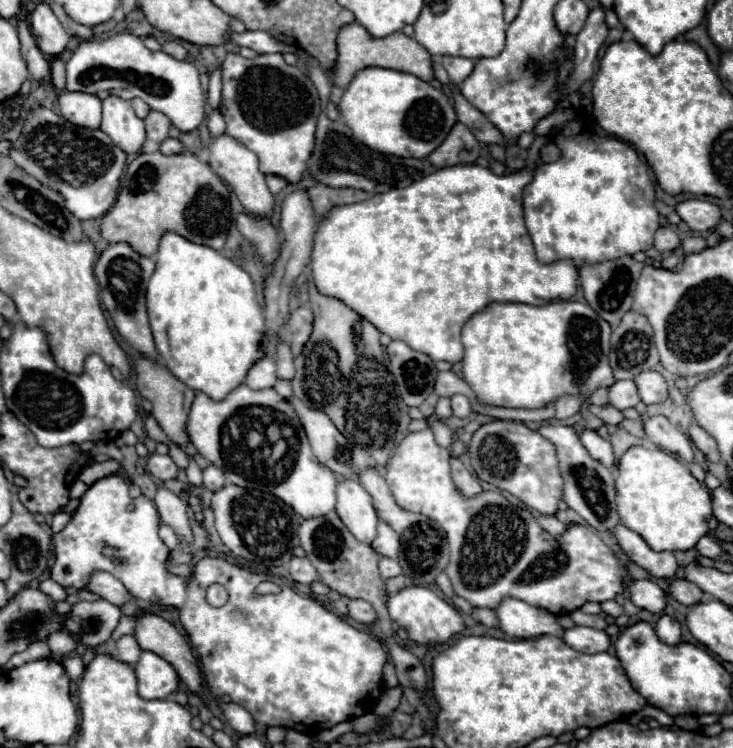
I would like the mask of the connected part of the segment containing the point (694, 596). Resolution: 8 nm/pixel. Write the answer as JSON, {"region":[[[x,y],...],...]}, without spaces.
{"region":[[[674,580],[670,584],[670,592],[678,602],[682,602],[688,608],[696,606],[696,604],[700,604],[704,600],[704,592],[696,584],[692,584],[688,580]]]}

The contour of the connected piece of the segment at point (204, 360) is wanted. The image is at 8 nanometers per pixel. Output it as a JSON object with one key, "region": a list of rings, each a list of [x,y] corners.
{"region":[[[172,232],[164,234],[160,240],[154,260],[156,270],[148,282],[146,300],[156,350],[164,366],[186,386],[208,394],[212,400],[224,400],[244,382],[250,366],[264,356],[264,346],[268,342],[264,334],[264,314],[258,304],[252,278],[220,252],[208,246],[196,246]]]}

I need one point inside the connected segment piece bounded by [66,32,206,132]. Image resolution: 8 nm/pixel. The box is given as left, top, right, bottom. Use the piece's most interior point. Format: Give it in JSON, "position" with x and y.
{"position":[121,65]}

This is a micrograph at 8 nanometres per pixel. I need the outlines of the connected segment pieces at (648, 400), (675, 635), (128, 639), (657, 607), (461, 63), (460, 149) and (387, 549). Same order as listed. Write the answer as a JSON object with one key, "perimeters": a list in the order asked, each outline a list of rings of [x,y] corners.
{"perimeters":[[[[648,370],[648,372],[640,372],[634,378],[636,386],[638,386],[638,394],[642,398],[644,404],[658,404],[664,402],[668,398],[668,386],[662,374]]],[[[662,614],[656,622],[656,634],[664,644],[678,644],[680,642],[680,622],[672,616]]],[[[122,636],[116,642],[116,648],[118,648],[118,654],[116,654],[118,660],[122,660],[126,664],[132,664],[132,666],[140,660],[142,650],[140,650],[140,646],[138,646],[138,642],[136,642],[134,636]]],[[[634,580],[630,586],[628,586],[628,594],[630,594],[630,600],[638,606],[638,608],[644,608],[652,614],[662,614],[668,600],[666,600],[666,592],[650,582],[650,580]]],[[[442,56],[440,64],[444,66],[444,70],[448,72],[448,76],[450,76],[450,80],[454,84],[464,82],[470,76],[472,68],[474,68],[472,60],[468,60],[468,58],[456,58],[456,56]]],[[[458,122],[452,128],[452,134],[448,134],[448,138],[444,140],[444,146],[440,146],[440,150],[434,150],[428,160],[434,168],[444,168],[454,164],[474,164],[478,156],[480,142],[464,124]]],[[[380,522],[380,524],[378,524],[378,536],[376,536],[376,540],[372,542],[372,548],[374,548],[380,556],[398,558],[400,538],[398,538],[398,534],[396,534],[386,522]]]]}

